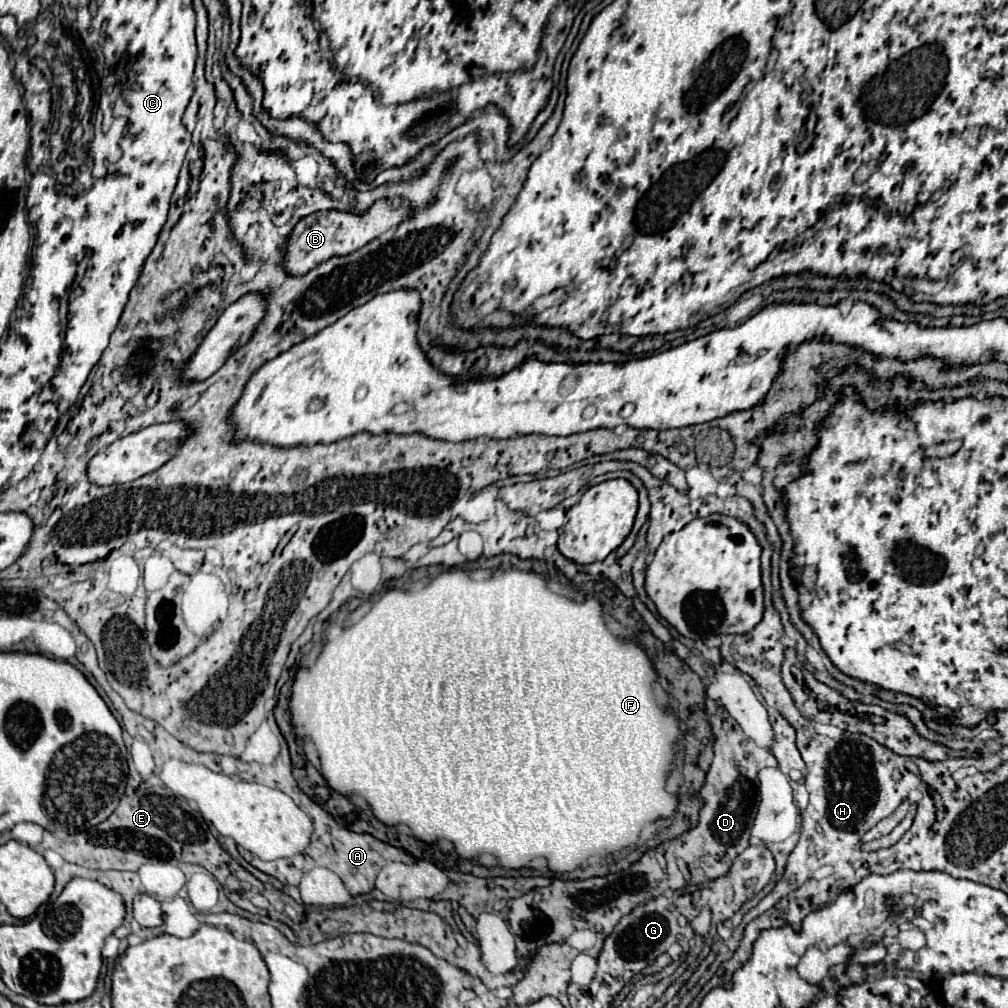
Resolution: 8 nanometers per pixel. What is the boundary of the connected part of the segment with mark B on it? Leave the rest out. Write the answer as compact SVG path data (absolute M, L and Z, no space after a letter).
M389 199L377 201L365 215L353 215L353 213L341 213L341 211L319 211L313 215L303 217L295 227L293 233L289 235L285 243L285 255L283 255L283 269L287 275L305 275L307 271L315 269L319 263L339 257L339 255L349 255L381 233L397 227L403 219L409 217L409 203L401 201L395 205Z

